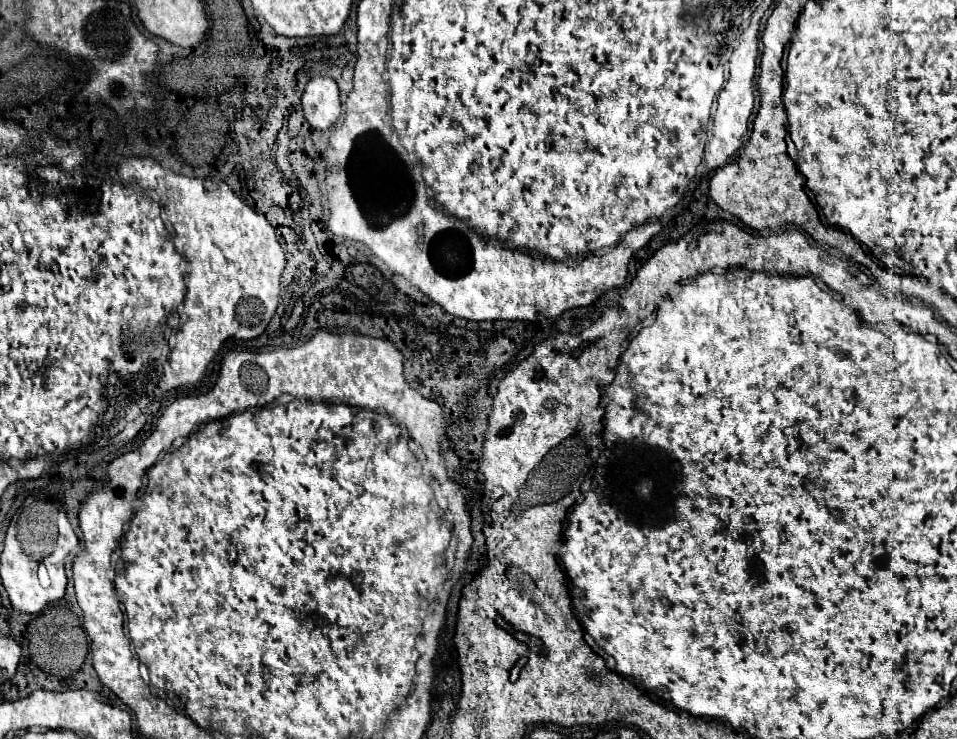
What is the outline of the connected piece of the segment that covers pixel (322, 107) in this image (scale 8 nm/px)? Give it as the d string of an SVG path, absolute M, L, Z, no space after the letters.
M313 76L305 86L301 104L305 118L313 128L317 130L331 128L341 114L337 82L329 76Z

